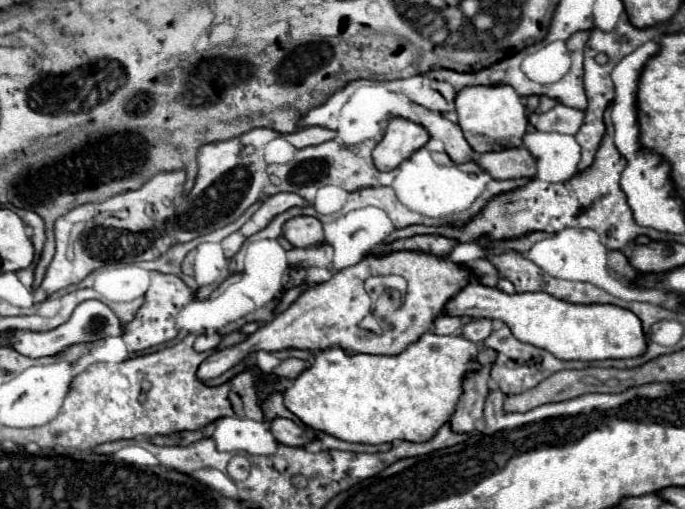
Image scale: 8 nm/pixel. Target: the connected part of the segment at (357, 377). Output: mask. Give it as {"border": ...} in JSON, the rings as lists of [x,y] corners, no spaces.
{"border":[[[422,334],[416,342],[412,342],[404,352],[394,354],[394,356],[382,356],[382,354],[346,354],[340,346],[332,346],[326,350],[320,350],[314,354],[314,362],[310,364],[310,368],[302,370],[298,378],[292,380],[292,384],[286,388],[284,392],[284,406],[296,414],[306,426],[326,432],[334,438],[346,440],[346,442],[362,442],[362,444],[384,444],[384,442],[392,442],[396,438],[400,440],[428,440],[428,436],[432,436],[432,432],[436,432],[436,428],[440,428],[440,424],[444,424],[444,420],[450,420],[452,412],[456,410],[456,400],[460,398],[460,380],[464,376],[464,372],[468,368],[476,368],[476,352],[478,346],[472,344],[470,340],[462,338],[462,336],[438,336],[438,334]]]}

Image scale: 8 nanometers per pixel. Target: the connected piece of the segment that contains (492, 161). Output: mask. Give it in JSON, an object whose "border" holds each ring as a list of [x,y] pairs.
{"border":[[[506,148],[500,152],[484,152],[474,160],[482,170],[486,170],[494,180],[506,178],[534,178],[536,160],[526,148]]]}

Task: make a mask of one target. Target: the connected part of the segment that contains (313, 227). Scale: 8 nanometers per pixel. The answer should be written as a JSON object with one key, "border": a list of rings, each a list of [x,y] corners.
{"border":[[[296,216],[284,222],[282,236],[296,248],[306,248],[324,240],[324,230],[318,218]]]}

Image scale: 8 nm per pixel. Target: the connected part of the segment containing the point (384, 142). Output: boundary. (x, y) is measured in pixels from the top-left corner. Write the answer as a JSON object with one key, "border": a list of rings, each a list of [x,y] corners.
{"border":[[[390,118],[384,138],[372,150],[372,160],[380,170],[394,170],[428,140],[430,134],[424,126],[406,118]]]}

